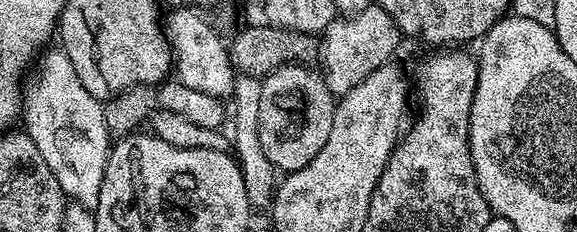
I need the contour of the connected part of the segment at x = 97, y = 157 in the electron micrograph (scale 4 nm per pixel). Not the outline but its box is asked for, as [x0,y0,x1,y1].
[22,49,110,212]

